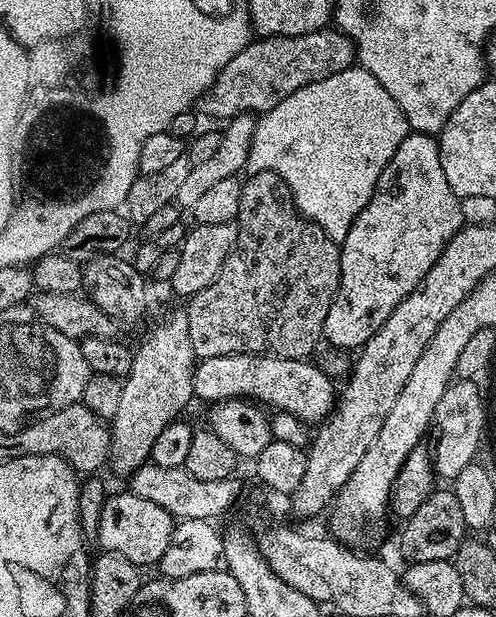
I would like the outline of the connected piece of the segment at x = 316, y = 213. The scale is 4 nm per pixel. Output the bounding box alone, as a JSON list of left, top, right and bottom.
[247,64,409,244]

